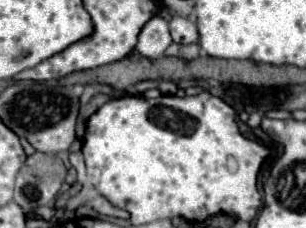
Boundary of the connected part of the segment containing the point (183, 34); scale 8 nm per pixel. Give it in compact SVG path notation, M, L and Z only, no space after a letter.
M174 16L170 20L170 32L172 32L172 40L176 44L194 44L198 42L198 28L182 16Z

